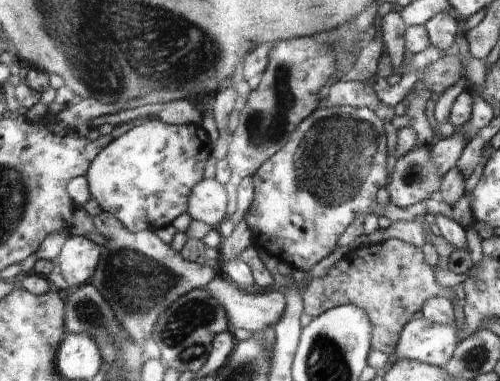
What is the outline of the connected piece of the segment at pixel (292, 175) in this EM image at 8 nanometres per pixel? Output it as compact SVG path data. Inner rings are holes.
M322 107L314 115L306 117L290 141L276 151L266 163L252 174L254 197L251 201L248 225L254 229L252 246L264 249L277 261L288 263L293 269L310 271L326 255L330 255L338 245L338 237L352 223L356 214L362 211L366 217L386 217L391 222L417 220L427 214L452 217L452 209L439 198L424 200L405 208L397 207L388 201L376 203L376 191L388 183L386 171L386 131L384 121L376 117L368 107Z

